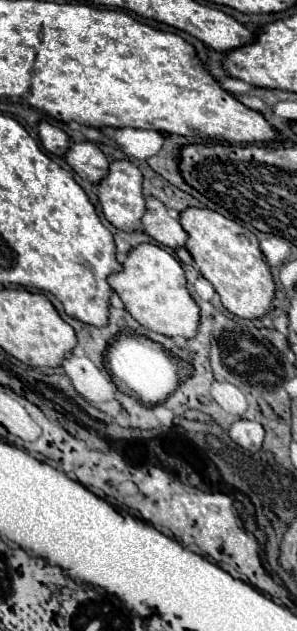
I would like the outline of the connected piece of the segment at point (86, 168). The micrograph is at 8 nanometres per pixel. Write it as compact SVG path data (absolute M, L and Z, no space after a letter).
M91 141L73 143L71 149L65 155L65 161L69 167L85 181L91 181L97 185L109 171L109 159L105 153Z

